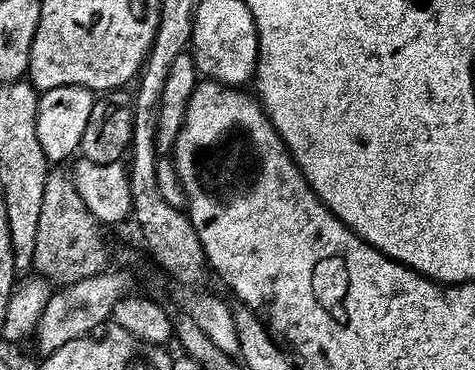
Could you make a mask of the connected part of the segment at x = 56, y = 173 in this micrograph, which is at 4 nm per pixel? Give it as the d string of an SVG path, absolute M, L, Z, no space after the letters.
M64 168L49 169L46 188L42 188L42 213L34 236L32 270L53 287L69 286L109 269L110 250L104 243L102 223L82 204L71 173Z

